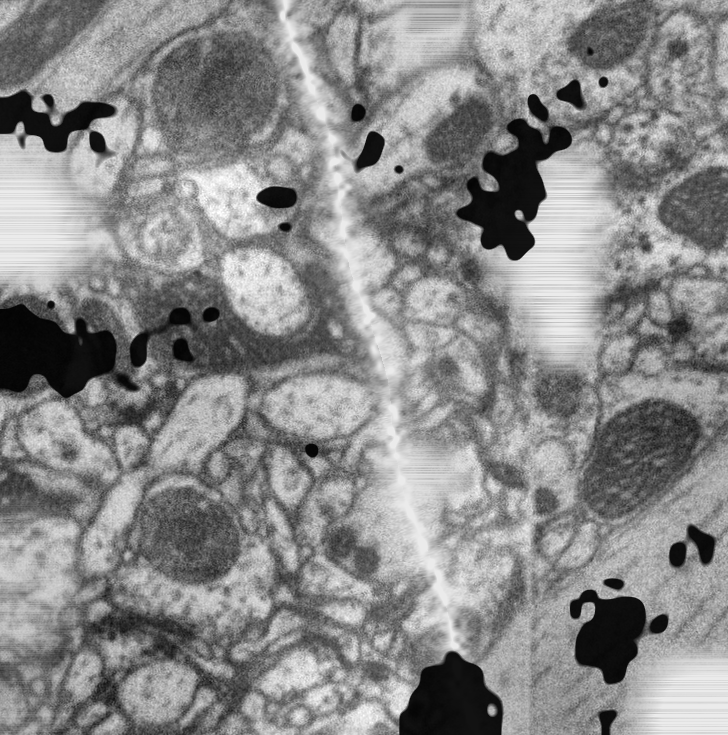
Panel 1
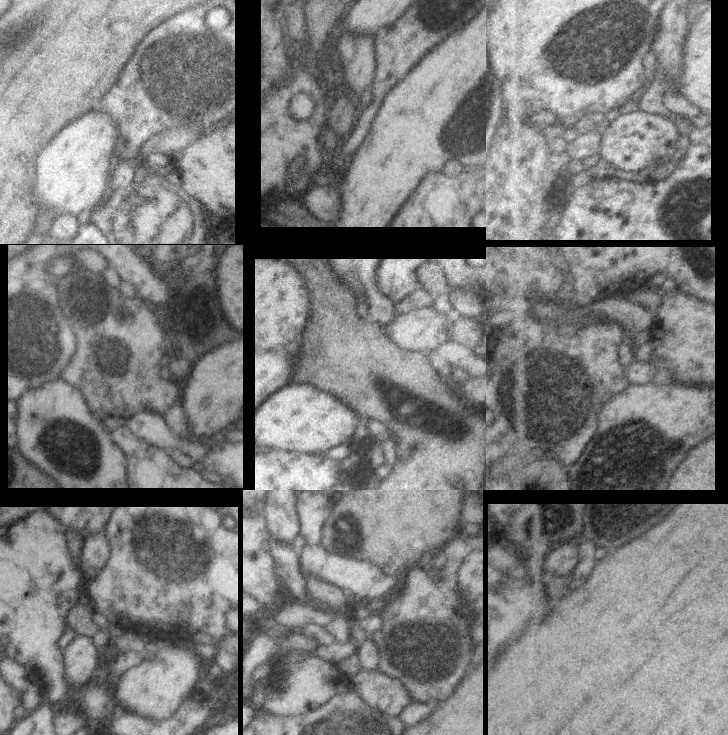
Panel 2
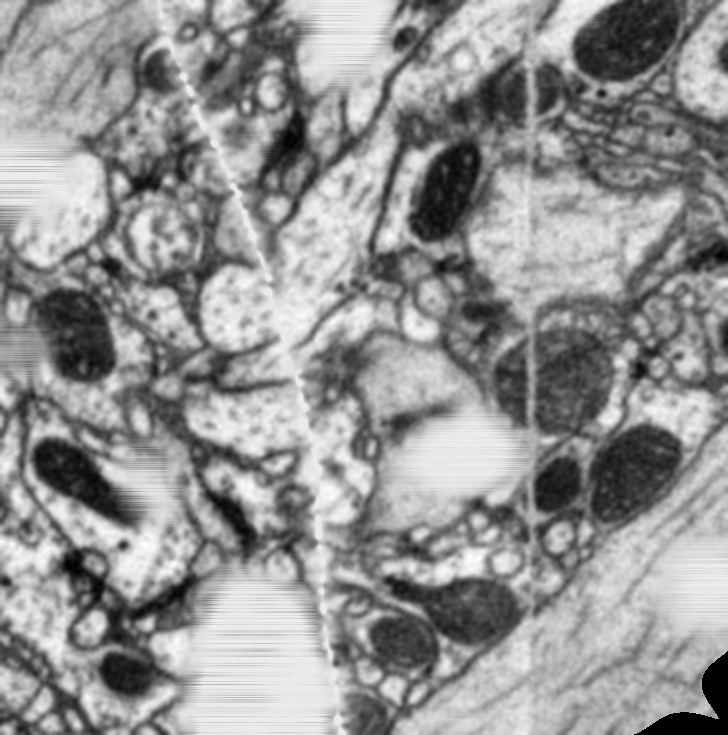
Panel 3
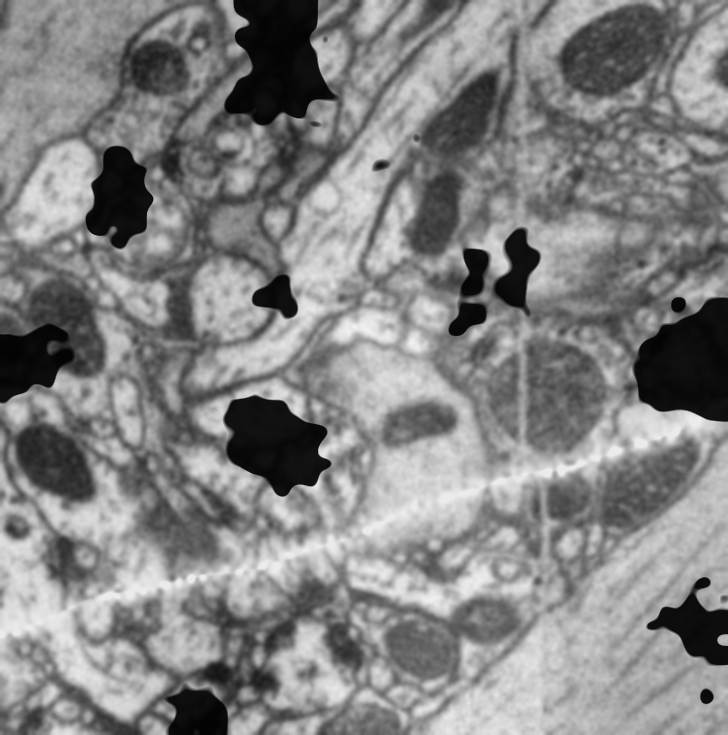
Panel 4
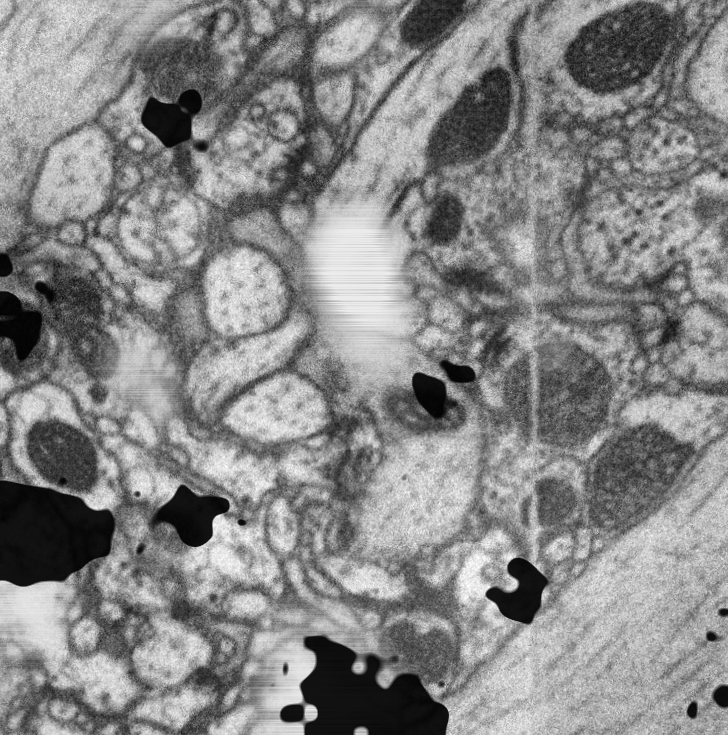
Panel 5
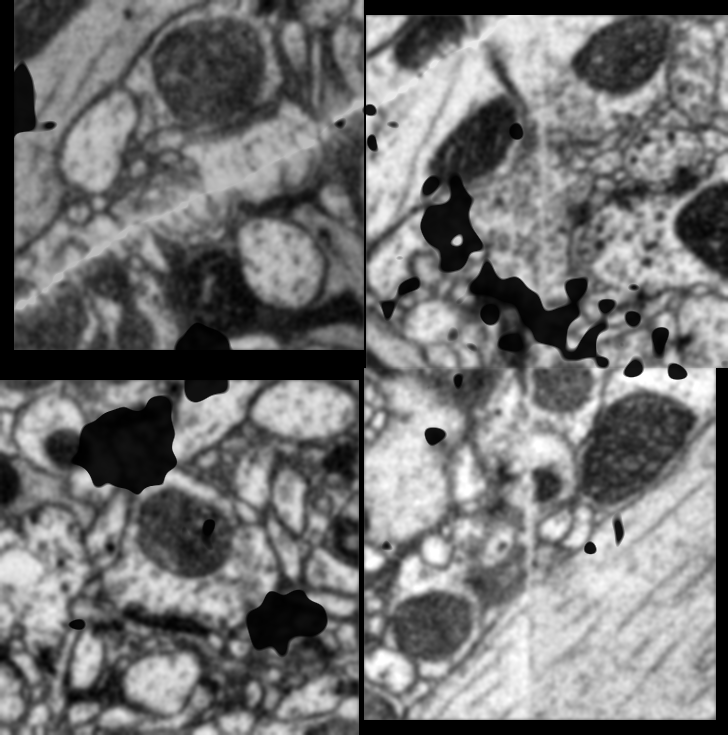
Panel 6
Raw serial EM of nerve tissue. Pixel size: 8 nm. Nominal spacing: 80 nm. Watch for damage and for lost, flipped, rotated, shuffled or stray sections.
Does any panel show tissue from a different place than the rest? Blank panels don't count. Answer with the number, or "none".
none

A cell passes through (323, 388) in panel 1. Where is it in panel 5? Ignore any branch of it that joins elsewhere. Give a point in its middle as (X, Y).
(285, 407)

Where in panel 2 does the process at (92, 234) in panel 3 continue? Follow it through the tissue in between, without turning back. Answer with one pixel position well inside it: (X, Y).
(72, 173)

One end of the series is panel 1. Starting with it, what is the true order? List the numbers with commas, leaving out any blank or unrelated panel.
1, 6, 2, 5, 4, 3

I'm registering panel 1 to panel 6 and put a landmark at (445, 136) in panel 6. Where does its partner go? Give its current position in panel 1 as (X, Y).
(432, 119)

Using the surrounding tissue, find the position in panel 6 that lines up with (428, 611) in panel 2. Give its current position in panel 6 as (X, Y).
(427, 589)

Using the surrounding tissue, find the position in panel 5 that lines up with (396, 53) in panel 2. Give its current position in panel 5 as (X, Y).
(378, 72)

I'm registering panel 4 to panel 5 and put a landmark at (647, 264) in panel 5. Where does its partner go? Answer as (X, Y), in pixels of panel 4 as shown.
(637, 267)

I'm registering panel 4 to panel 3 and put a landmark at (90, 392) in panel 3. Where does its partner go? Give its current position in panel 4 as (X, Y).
(78, 385)

